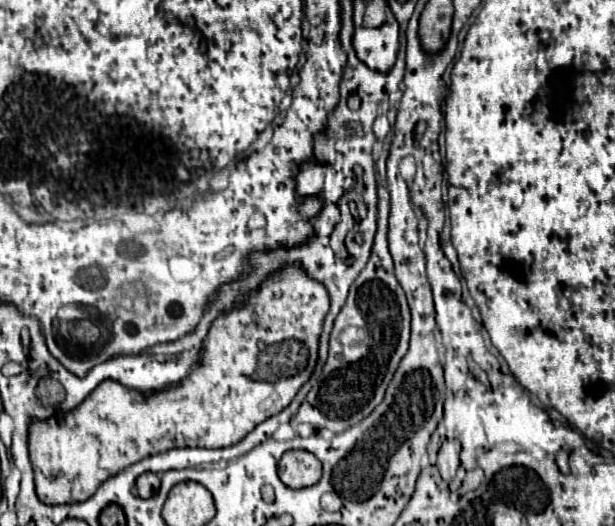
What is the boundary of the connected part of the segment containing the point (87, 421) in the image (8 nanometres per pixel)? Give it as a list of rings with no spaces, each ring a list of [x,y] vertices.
[[[299,263],[291,269],[269,275],[249,297],[231,311],[221,313],[203,341],[199,363],[179,383],[153,393],[141,393],[119,381],[105,379],[87,395],[75,411],[59,419],[35,421],[29,427],[29,457],[35,471],[37,497],[47,505],[87,501],[107,479],[129,465],[175,447],[231,447],[239,443],[261,421],[277,415],[297,395],[299,387],[311,377],[317,361],[317,345],[323,319],[329,311],[329,293],[323,283],[311,279]]]

